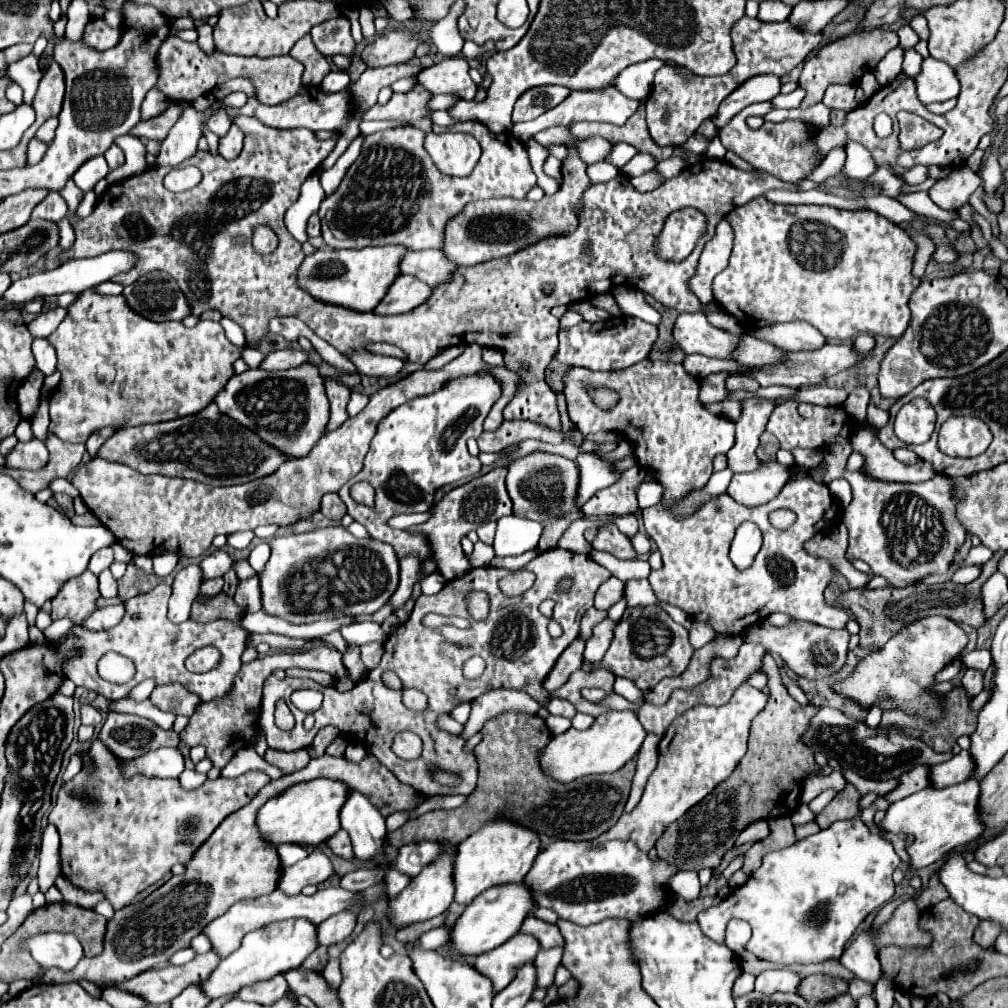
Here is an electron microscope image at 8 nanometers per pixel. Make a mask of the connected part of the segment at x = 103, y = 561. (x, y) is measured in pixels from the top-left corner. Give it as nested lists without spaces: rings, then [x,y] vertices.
[[[105,547],[105,549],[99,549],[91,561],[89,561],[89,571],[99,575],[103,569],[107,569],[109,565],[113,563],[113,549],[111,547]]]

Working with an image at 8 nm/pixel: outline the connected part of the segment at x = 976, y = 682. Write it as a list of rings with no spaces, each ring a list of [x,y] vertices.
[[[967,669],[961,677],[961,687],[965,689],[967,697],[973,699],[975,695],[979,695],[983,691],[983,675],[979,671],[973,671],[973,669]]]

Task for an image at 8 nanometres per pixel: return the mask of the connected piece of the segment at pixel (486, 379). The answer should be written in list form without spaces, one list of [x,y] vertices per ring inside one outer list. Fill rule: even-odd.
[[[477,373],[447,381],[437,393],[411,399],[393,409],[377,425],[377,433],[371,439],[364,459],[363,471],[359,471],[347,485],[339,489],[339,497],[347,505],[347,511],[355,521],[363,523],[369,535],[377,541],[393,545],[397,559],[415,555],[421,561],[429,559],[431,551],[427,539],[413,537],[403,531],[395,531],[385,521],[397,513],[425,513],[433,505],[435,489],[455,483],[459,479],[471,479],[481,471],[481,461],[467,451],[467,439],[483,433],[483,421],[501,395],[499,381],[489,373]],[[357,481],[369,481],[375,487],[375,505],[365,507],[351,499],[349,489]]]

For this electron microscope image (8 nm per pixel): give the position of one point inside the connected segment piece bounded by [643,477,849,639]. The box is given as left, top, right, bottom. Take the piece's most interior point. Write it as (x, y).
(697, 575)

